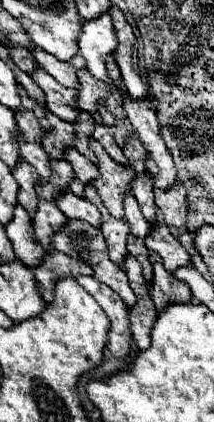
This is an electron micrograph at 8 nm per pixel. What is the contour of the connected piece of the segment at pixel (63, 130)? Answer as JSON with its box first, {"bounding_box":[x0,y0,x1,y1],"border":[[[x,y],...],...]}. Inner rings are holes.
{"bounding_box":[43,112,77,160],"border":[[[51,112],[47,114],[47,120],[53,124],[53,132],[45,132],[45,138],[43,138],[45,152],[53,156],[55,160],[65,160],[65,150],[75,146],[73,142],[75,142],[77,132],[73,124],[63,122],[57,116],[51,116]]]}

